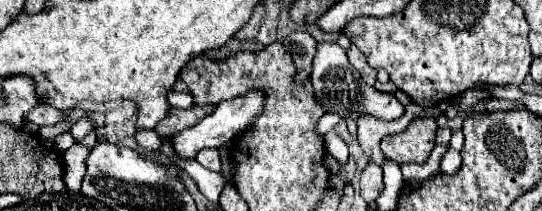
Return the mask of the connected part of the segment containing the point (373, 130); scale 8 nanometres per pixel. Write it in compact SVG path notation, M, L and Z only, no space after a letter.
M409 104L407 106L407 112L405 112L405 116L403 118L399 118L399 120L393 120L393 122L385 122L385 120L377 120L377 118L373 118L373 116L361 116L359 120L357 120L357 140L359 140L359 144L361 144L361 148L365 150L365 154L375 162L375 164L383 164L383 152L381 152L381 148L379 148L379 142L385 138L385 136L389 136L389 134L399 134L399 132L403 132L407 126L409 126L409 122L413 120L413 118L417 118L417 116L433 116L433 118L437 118L437 116L441 116L441 110L439 108L421 108L421 106L417 106L417 104Z

